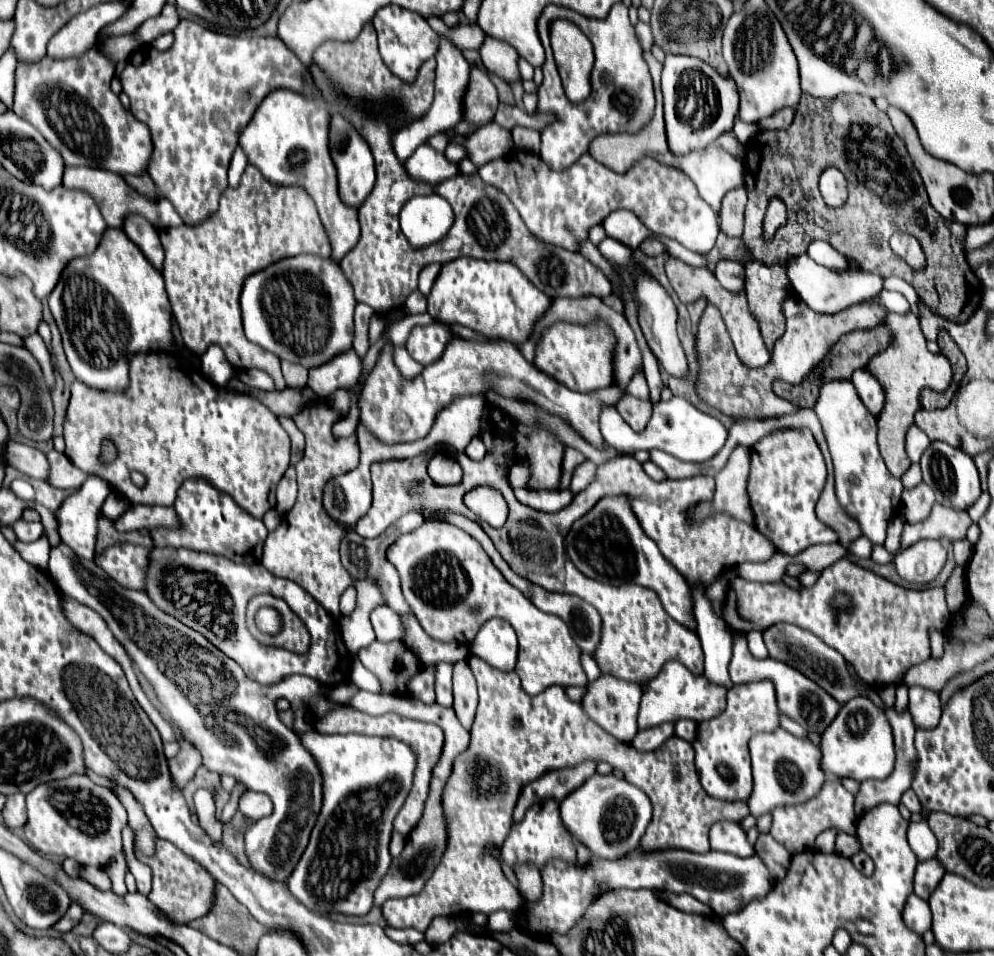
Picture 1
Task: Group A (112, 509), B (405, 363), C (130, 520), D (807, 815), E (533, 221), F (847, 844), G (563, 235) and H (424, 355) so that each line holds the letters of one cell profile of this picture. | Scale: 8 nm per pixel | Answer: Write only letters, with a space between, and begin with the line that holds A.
A
B
C
D
E G
F
H

